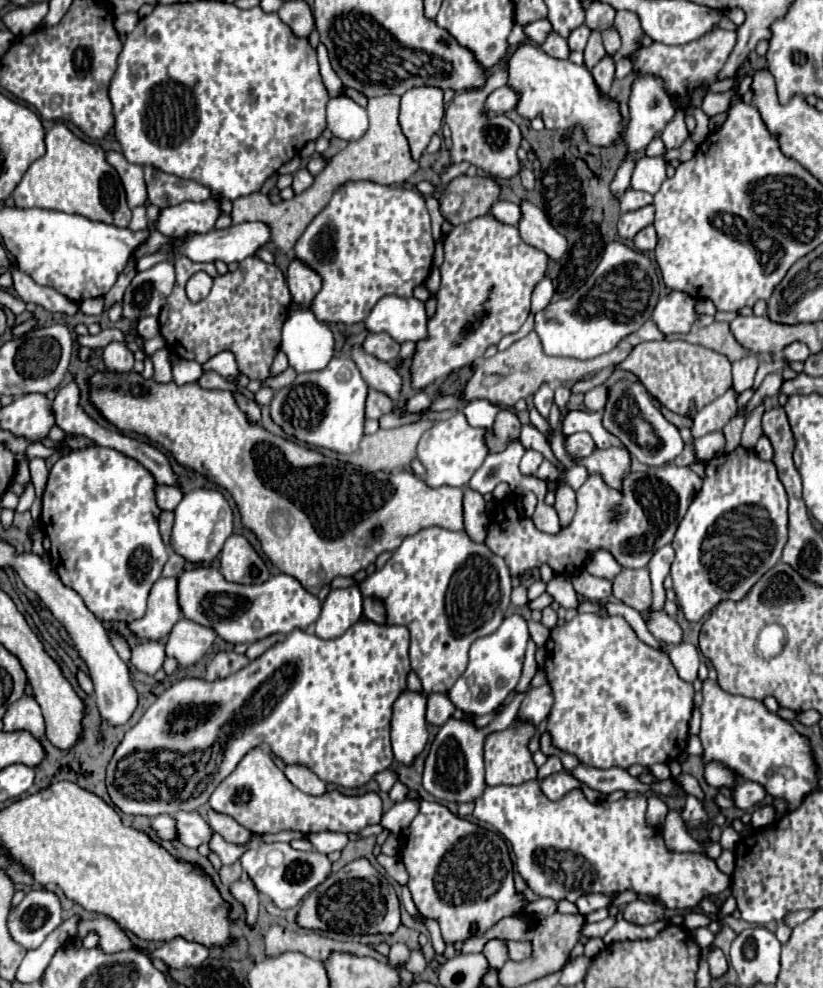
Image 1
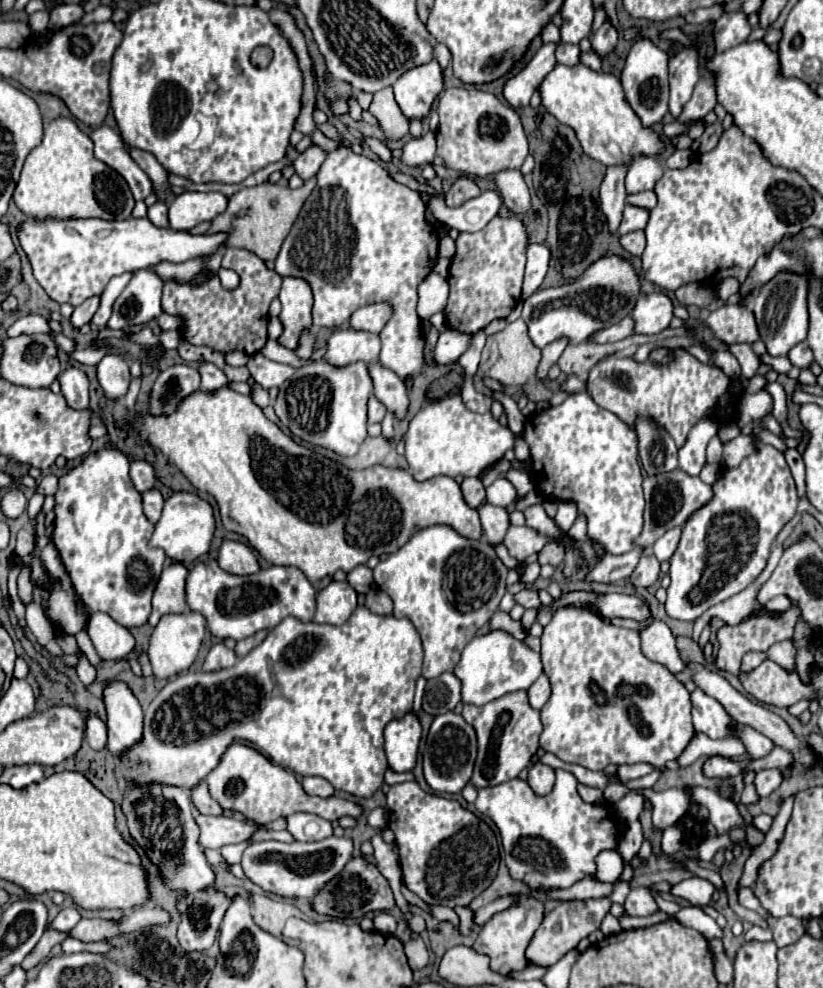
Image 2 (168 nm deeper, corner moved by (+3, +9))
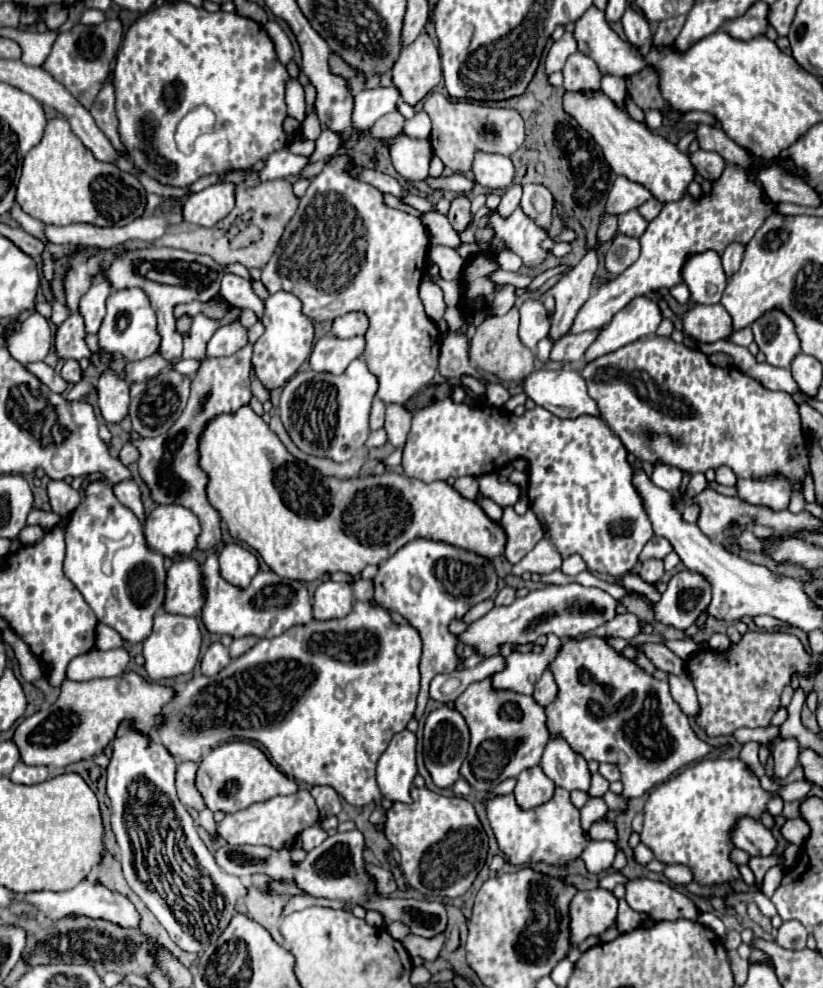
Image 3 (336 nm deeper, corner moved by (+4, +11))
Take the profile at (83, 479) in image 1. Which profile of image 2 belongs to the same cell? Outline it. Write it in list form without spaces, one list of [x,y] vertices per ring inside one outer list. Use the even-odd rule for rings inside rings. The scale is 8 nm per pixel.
[[[101,449],[83,457],[75,467],[59,477],[55,493],[55,529],[53,545],[71,577],[73,587],[81,593],[91,611],[109,613],[123,627],[141,627],[151,613],[151,595],[163,569],[163,549],[149,547],[155,525],[143,515],[141,493],[135,491],[129,477],[129,459],[117,449]]]

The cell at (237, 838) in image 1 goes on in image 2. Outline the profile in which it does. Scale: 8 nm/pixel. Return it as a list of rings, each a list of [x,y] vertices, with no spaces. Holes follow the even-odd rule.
[[[205,781],[191,791],[191,797],[193,797],[193,803],[199,809],[199,813],[203,813],[203,815],[223,815],[223,807],[219,807],[219,803],[215,803],[215,799],[211,799]]]

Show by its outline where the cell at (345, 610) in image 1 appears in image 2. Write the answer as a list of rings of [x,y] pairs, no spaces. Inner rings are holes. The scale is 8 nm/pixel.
[[[331,581],[317,595],[317,611],[313,621],[327,625],[343,625],[357,607],[357,593],[349,583]]]

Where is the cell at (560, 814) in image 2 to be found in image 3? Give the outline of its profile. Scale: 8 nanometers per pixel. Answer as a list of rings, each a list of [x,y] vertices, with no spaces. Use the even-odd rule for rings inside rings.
[[[560,787],[548,803],[534,807],[530,811],[522,811],[516,805],[514,795],[504,795],[488,801],[486,811],[500,851],[514,865],[536,861],[546,861],[552,865],[568,863],[574,857],[578,857],[588,843],[588,837],[582,833],[580,827],[580,811],[570,803],[570,793]]]

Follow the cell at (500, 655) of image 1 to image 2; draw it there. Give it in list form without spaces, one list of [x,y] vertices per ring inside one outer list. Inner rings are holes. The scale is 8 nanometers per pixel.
[[[489,631],[475,637],[461,655],[461,661],[455,667],[455,677],[461,681],[463,703],[483,705],[509,691],[527,689],[543,673],[541,655],[531,651],[523,641],[517,641],[507,631]]]

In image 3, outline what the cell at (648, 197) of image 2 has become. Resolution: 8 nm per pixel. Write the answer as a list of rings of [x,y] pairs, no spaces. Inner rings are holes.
[[[650,199],[650,201],[646,201],[638,211],[640,211],[640,215],[642,215],[646,221],[652,221],[652,219],[660,213],[660,209],[662,209],[662,205],[660,205],[656,199]]]

